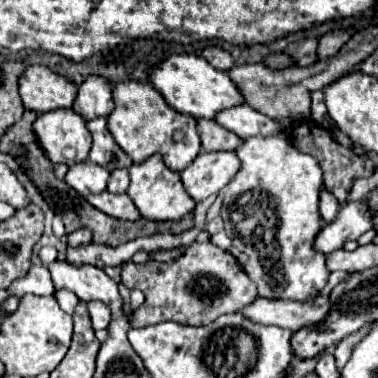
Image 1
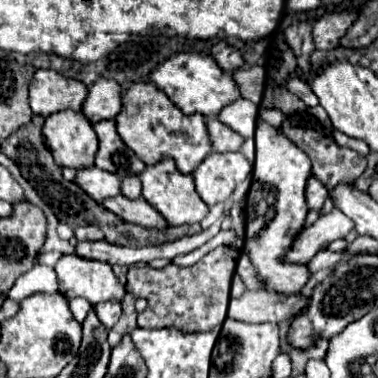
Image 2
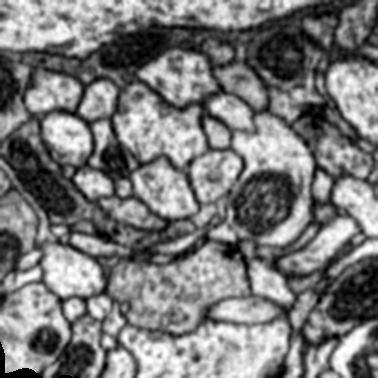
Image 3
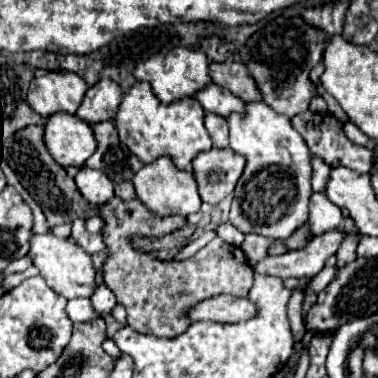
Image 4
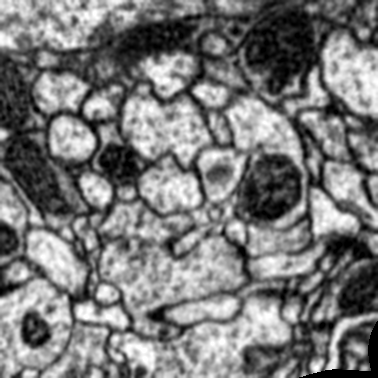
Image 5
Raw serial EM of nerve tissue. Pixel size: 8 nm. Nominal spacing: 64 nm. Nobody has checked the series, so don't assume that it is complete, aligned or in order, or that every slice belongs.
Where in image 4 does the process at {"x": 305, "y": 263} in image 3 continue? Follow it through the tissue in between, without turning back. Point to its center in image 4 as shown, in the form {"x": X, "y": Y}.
{"x": 307, "y": 263}

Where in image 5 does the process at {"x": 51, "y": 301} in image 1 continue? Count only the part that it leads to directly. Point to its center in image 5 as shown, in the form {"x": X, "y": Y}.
{"x": 27, "y": 326}

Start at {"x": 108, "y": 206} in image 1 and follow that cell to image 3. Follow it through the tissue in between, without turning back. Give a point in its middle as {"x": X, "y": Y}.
{"x": 136, "y": 215}

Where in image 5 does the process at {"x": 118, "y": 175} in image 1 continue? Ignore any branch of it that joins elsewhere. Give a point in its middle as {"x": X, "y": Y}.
{"x": 128, "y": 193}

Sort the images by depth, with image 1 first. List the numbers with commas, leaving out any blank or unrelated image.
1, 2, 3, 4, 5

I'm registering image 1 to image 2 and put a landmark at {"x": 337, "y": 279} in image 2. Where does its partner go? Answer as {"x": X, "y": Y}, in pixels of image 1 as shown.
{"x": 349, "y": 282}

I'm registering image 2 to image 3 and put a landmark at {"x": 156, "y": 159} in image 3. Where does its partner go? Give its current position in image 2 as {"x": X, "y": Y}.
{"x": 165, "y": 161}

